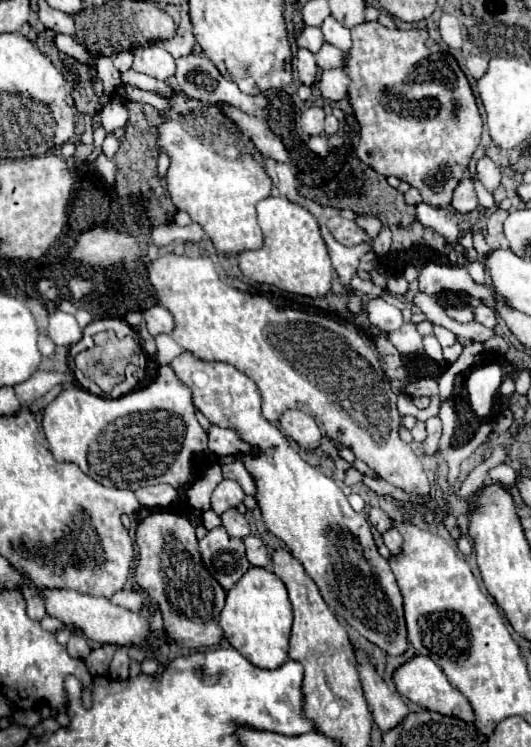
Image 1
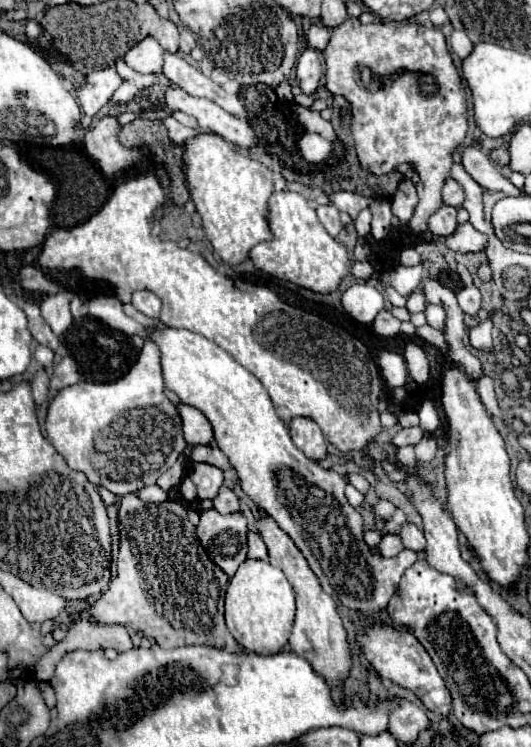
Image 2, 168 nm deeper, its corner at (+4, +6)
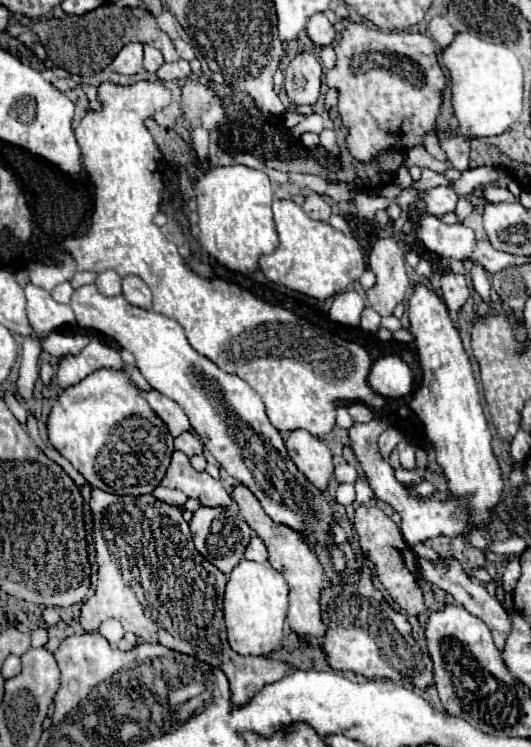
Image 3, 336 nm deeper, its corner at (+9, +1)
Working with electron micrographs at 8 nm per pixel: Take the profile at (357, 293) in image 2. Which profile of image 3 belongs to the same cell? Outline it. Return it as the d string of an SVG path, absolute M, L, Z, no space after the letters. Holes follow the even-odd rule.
M344 291L344 293L336 295L328 315L336 323L342 323L348 327L358 327L364 307L366 307L366 301L358 291Z

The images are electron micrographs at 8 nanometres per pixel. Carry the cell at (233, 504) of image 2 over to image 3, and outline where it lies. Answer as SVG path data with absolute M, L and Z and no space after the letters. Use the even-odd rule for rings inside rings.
M174 451L172 463L160 483L162 487L180 489L188 497L194 497L204 507L230 507L232 497L226 493L222 483L208 473L198 473L192 469L190 459L180 451Z

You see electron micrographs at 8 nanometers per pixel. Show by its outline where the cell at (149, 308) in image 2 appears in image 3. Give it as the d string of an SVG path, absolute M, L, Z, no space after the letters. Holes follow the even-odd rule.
M134 275L124 277L122 279L122 291L124 291L124 297L130 305L136 305L136 307L142 307L142 309L152 307L152 293L146 287L146 283L142 283L142 279L138 279Z

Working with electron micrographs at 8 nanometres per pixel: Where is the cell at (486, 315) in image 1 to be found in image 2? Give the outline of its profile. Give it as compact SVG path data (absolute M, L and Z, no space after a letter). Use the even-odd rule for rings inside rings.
M469 286L469 288L461 288L457 292L457 300L459 300L459 306L465 314L469 316L475 316L481 308L481 294L477 290L477 286Z

